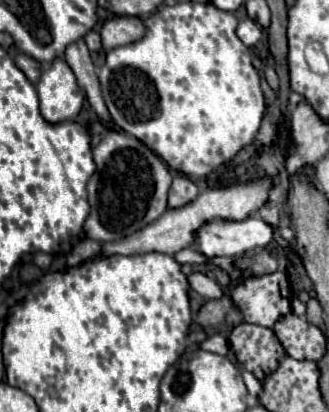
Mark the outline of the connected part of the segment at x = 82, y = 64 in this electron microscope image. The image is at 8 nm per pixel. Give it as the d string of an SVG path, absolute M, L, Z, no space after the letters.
M84 40L74 42L72 46L68 46L64 58L70 64L70 68L74 70L80 88L86 92L90 106L96 110L96 114L100 118L110 120L106 104L102 100L102 94L100 94L100 82L98 82L98 76L94 72L94 64L90 60L90 52L88 52L88 46L84 44Z

